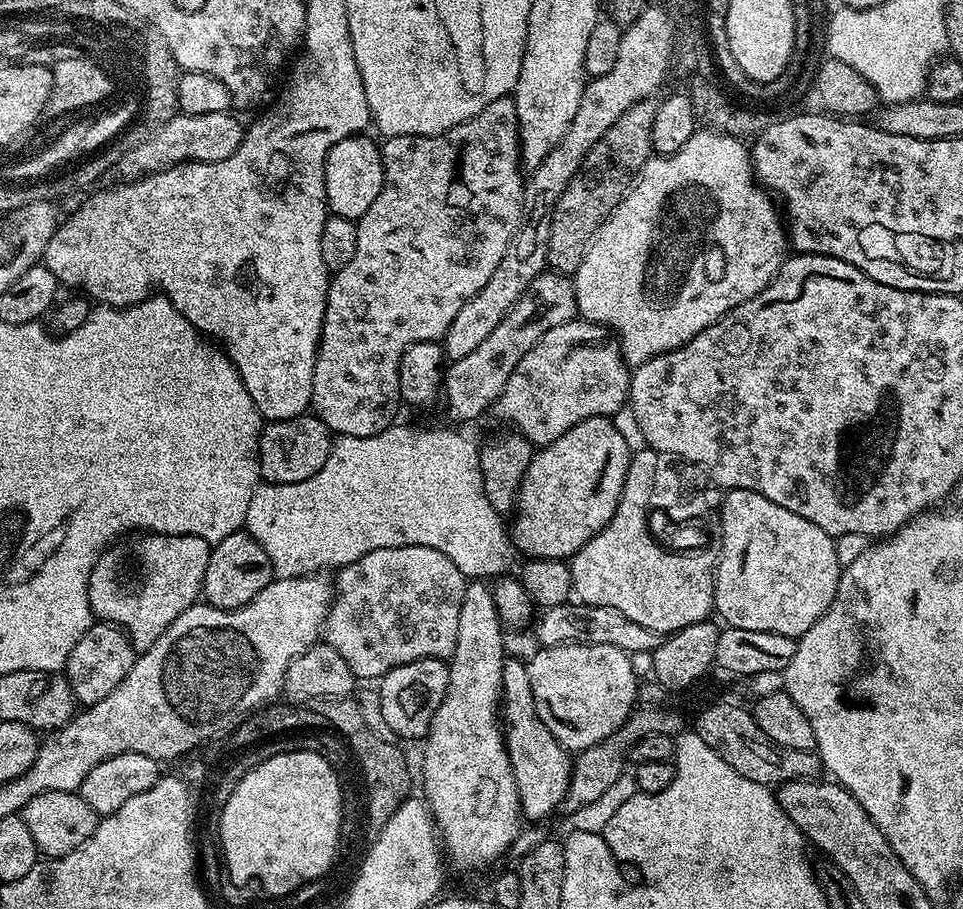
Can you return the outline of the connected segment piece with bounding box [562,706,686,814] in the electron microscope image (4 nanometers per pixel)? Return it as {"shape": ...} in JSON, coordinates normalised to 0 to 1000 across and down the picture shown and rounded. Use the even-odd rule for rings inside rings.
{"shape":[[[694,777],[684,778],[666,778],[657,782],[656,787],[638,803],[636,810],[630,810],[625,816],[613,821],[609,825],[597,828],[594,838],[594,855],[590,866],[590,876],[586,879],[584,886],[587,894],[593,895],[599,893],[604,887],[611,887],[613,882],[623,878],[638,862],[640,857],[649,853],[648,835],[651,837],[654,832],[654,825],[660,817],[671,810],[696,810],[703,811],[711,804],[712,796],[702,783],[697,783]]]}

